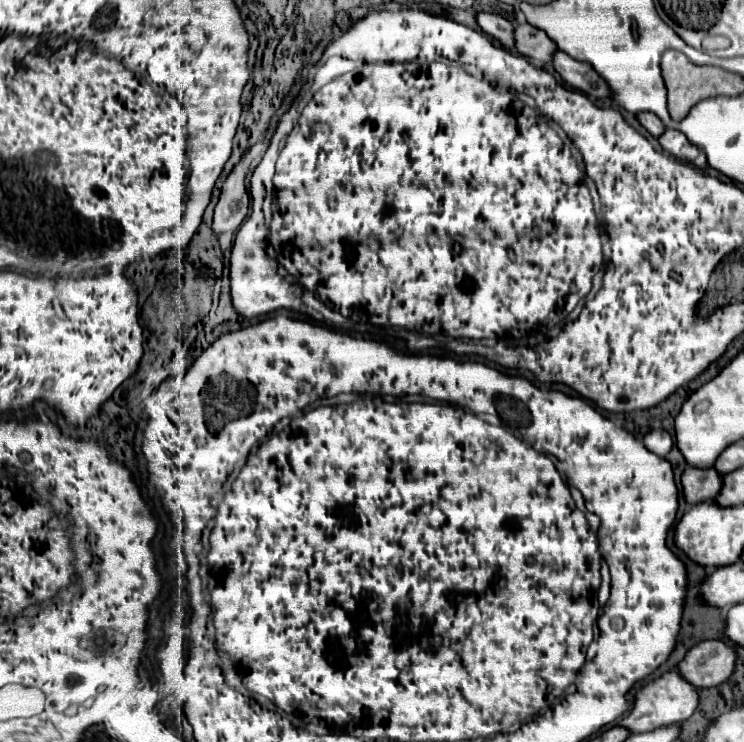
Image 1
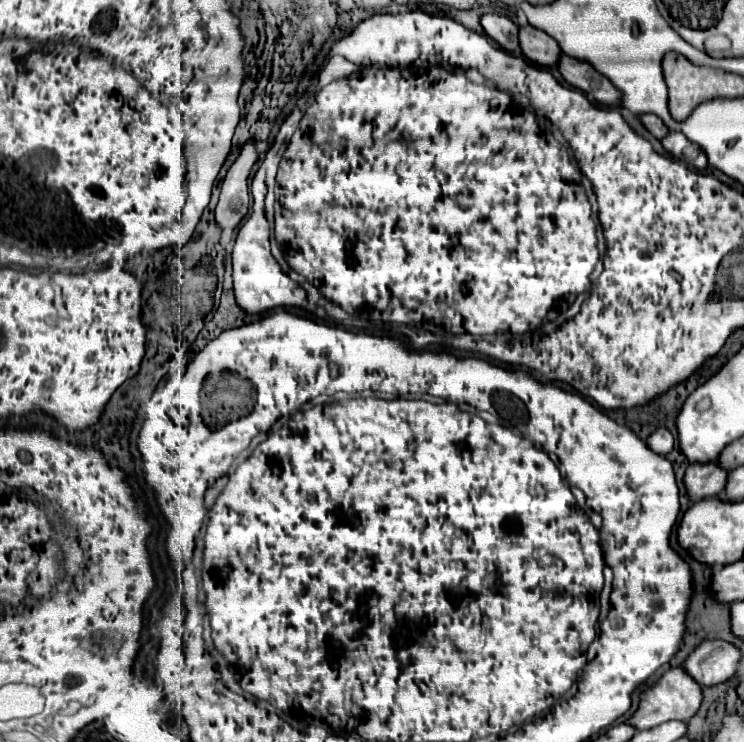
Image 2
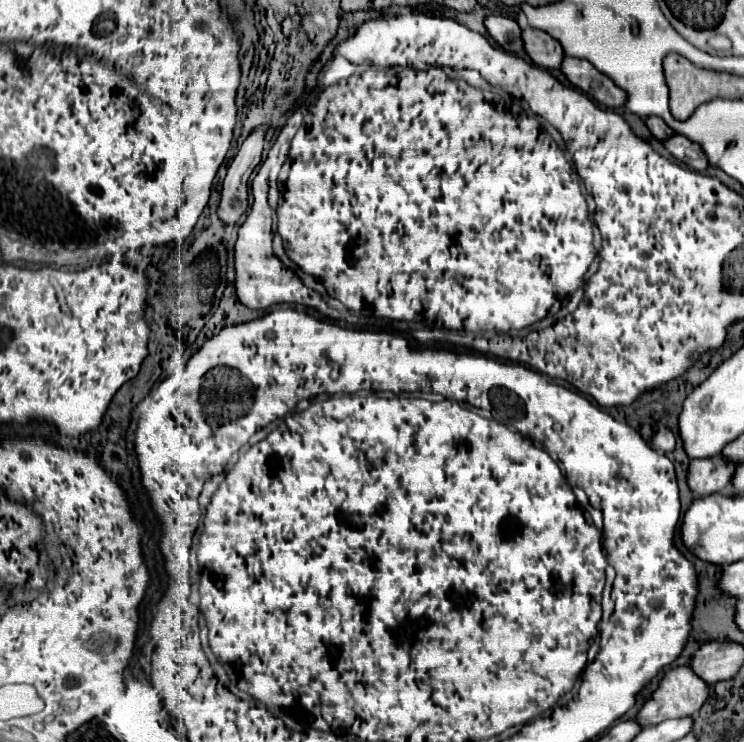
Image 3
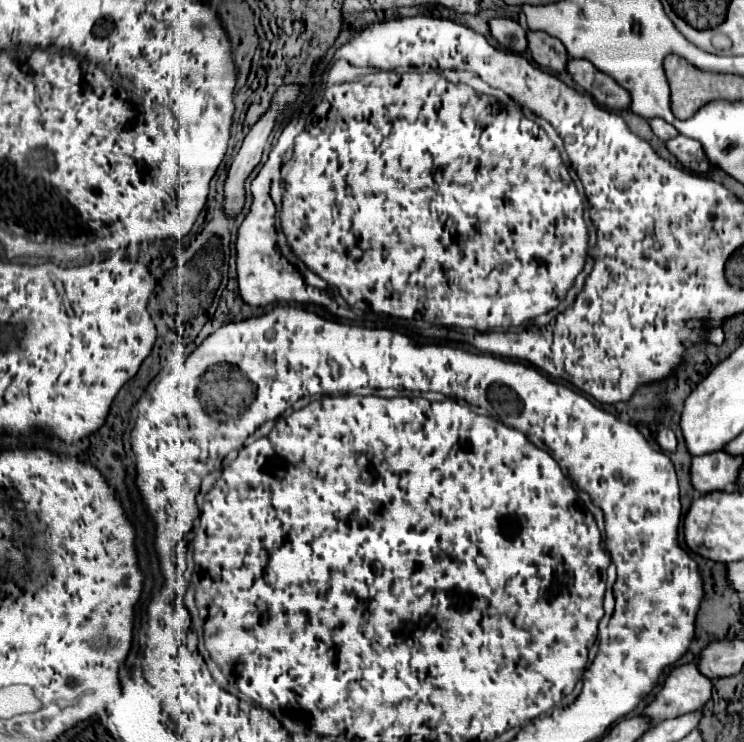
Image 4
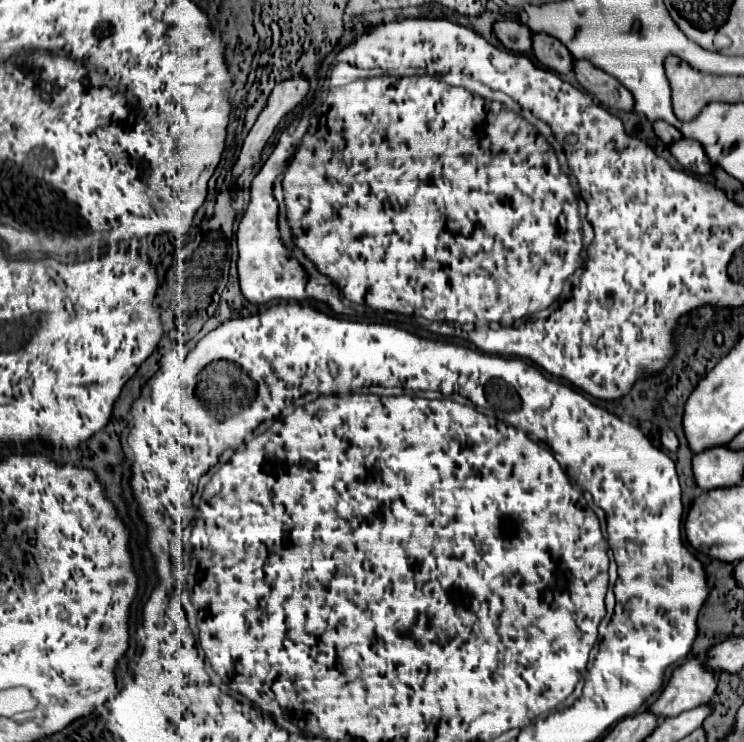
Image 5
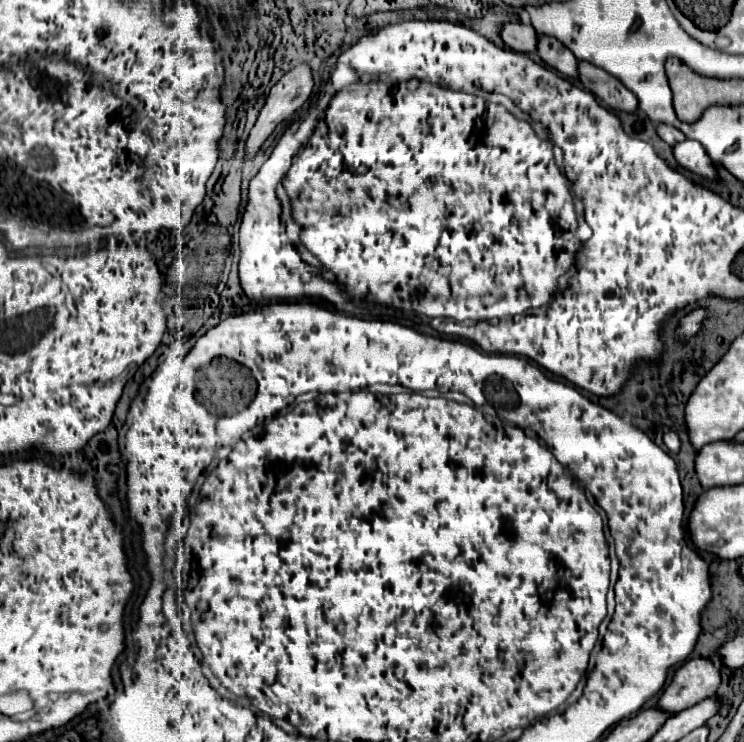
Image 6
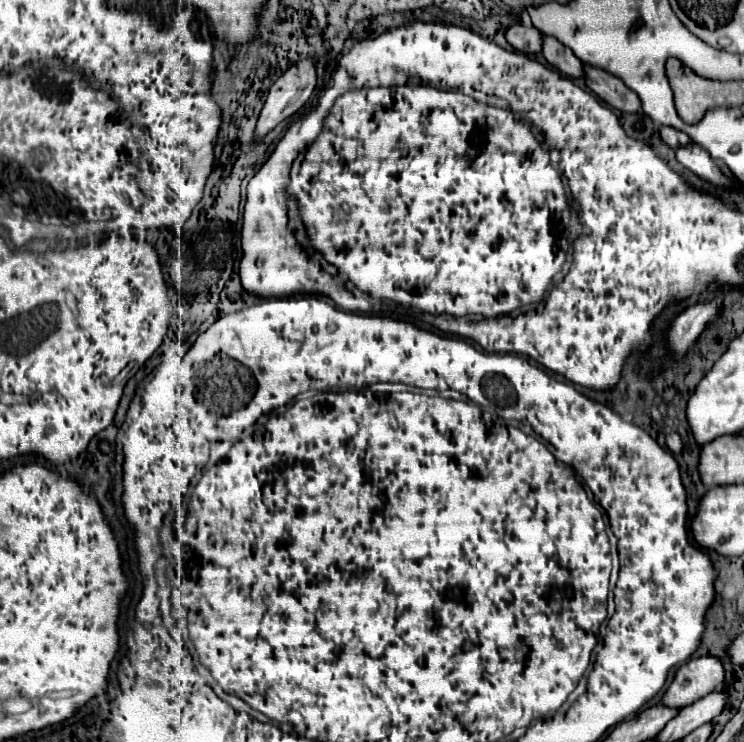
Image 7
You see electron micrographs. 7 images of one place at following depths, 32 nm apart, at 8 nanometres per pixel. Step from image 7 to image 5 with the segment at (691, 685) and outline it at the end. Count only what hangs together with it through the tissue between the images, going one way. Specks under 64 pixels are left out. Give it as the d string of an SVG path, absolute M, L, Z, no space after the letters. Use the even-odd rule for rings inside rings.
M692 658L678 666L656 702L648 708L654 716L674 718L686 710L706 704L716 692L716 676L708 672L702 660Z

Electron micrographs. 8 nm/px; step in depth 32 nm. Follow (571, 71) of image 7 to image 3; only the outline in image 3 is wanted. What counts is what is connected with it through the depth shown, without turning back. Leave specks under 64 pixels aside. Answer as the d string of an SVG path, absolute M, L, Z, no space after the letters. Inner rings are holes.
M524 28L522 30L522 40L524 40L524 50L532 58L534 64L550 70L560 68L560 60L564 58L564 52L560 48L560 42L548 36L542 30L536 28Z

